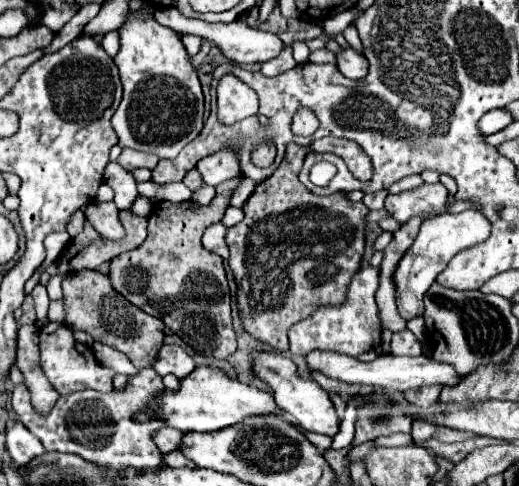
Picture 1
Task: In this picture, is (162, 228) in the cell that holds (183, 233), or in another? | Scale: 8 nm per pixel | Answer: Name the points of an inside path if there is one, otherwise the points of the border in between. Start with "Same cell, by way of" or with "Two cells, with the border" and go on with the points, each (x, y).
Same cell, by way of (164, 229)

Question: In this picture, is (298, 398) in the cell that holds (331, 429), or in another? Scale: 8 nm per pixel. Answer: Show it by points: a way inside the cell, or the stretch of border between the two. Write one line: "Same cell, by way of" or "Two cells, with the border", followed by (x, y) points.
Same cell, by way of (325, 427)

